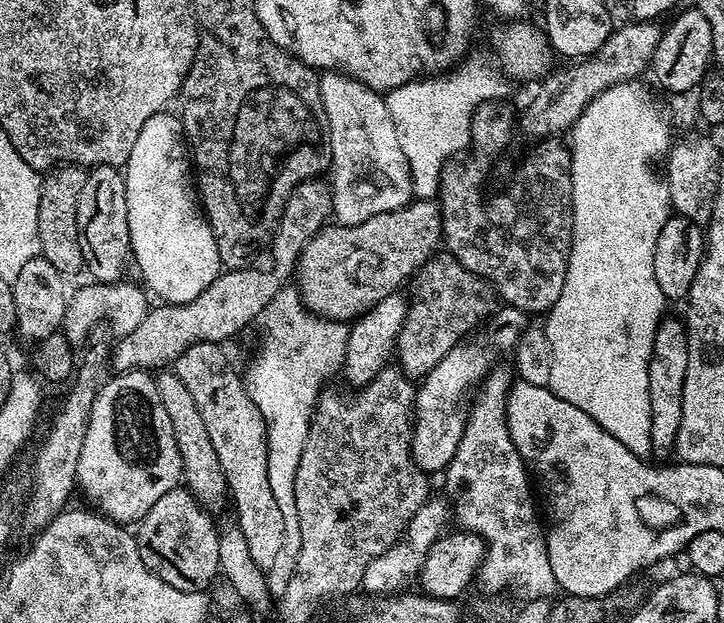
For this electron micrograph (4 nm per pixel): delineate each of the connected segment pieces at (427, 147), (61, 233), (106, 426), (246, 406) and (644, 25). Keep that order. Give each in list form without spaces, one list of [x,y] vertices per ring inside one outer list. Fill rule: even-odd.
[[[461,63],[455,69],[455,72],[457,71],[456,76],[440,74],[435,78],[424,78],[428,80],[421,79],[419,82],[403,84],[400,88],[391,89],[386,96],[388,108],[391,110],[395,120],[398,121],[400,148],[405,152],[410,161],[415,191],[424,198],[432,198],[437,195],[440,174],[445,167],[446,161],[449,159],[447,156],[451,152],[458,151],[468,139],[468,143],[473,139],[474,124],[472,128],[472,111],[483,100],[492,100],[495,96],[500,96],[504,92],[503,82],[490,69],[483,68],[480,64],[463,64]]]
[[[79,164],[57,166],[43,177],[38,198],[39,251],[58,270],[61,276],[71,278],[76,271],[84,268],[82,242],[78,238],[78,194],[86,186],[88,172]]]
[[[144,370],[122,372],[100,385],[75,461],[75,483],[84,487],[85,494],[107,519],[117,522],[139,521],[162,495],[177,487],[182,476],[174,426],[170,426],[170,418],[166,418],[166,410],[162,410],[155,379],[147,374]]]
[[[197,343],[177,356],[174,360],[176,376],[190,390],[194,403],[198,405],[198,414],[202,414],[202,422],[206,425],[206,434],[210,434],[210,443],[214,445],[214,454],[218,454],[218,462],[222,466],[230,498],[234,500],[238,518],[236,524],[241,528],[252,560],[264,572],[275,564],[280,554],[286,534],[286,515],[283,505],[280,505],[270,487],[268,474],[268,427],[264,415],[252,400],[252,393],[246,387],[245,381],[236,377],[234,369],[228,365],[228,360],[219,352],[215,343]]]
[[[631,22],[632,24],[624,24],[615,29],[608,40],[605,40],[600,45],[600,49],[593,55],[577,59],[569,68],[564,68],[561,72],[553,71],[550,75],[543,79],[540,89],[536,92],[536,97],[528,104],[528,109],[524,112],[524,117],[520,120],[520,128],[528,136],[540,136],[536,138],[556,138],[561,134],[559,132],[567,133],[569,129],[575,125],[588,108],[588,103],[591,100],[597,100],[598,97],[603,96],[607,88],[614,87],[615,84],[623,84],[629,78],[636,78],[640,71],[647,69],[652,63],[652,55],[660,41],[660,34],[662,31],[661,25],[656,22]]]

